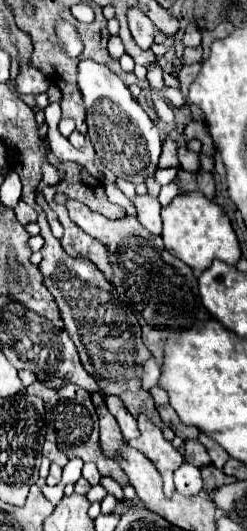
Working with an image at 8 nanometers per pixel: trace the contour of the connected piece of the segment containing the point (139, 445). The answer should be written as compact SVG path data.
M141 414L137 422L139 422L141 436L137 440L129 440L129 446L143 452L155 464L155 468L163 476L165 494L171 496L175 492L173 472L183 464L183 456L171 446L171 442L163 438L163 432L147 416Z

